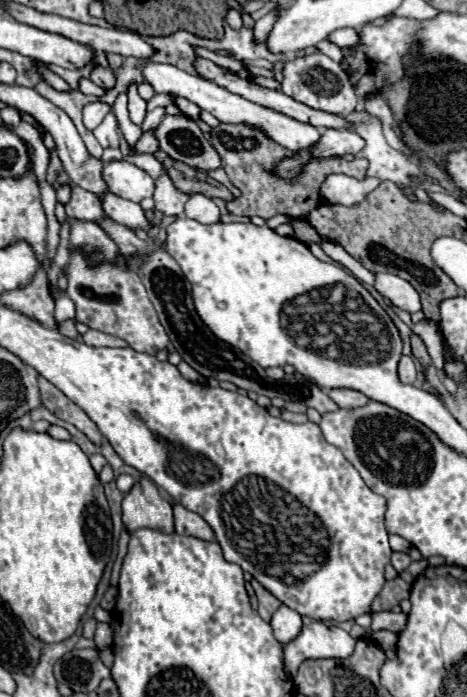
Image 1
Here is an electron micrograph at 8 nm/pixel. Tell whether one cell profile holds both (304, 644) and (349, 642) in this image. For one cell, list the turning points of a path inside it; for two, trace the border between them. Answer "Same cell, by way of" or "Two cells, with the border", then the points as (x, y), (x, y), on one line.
Same cell, by way of (305, 641)

